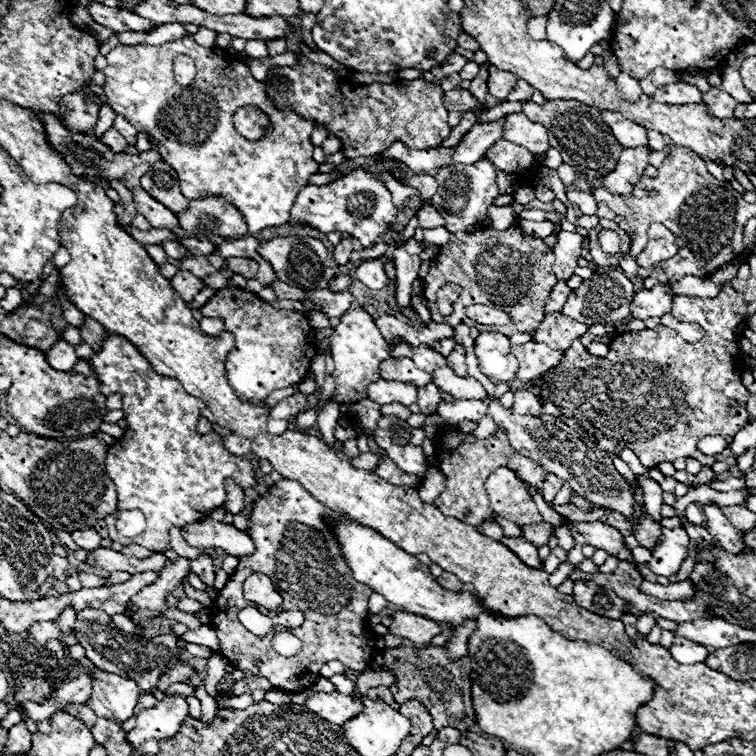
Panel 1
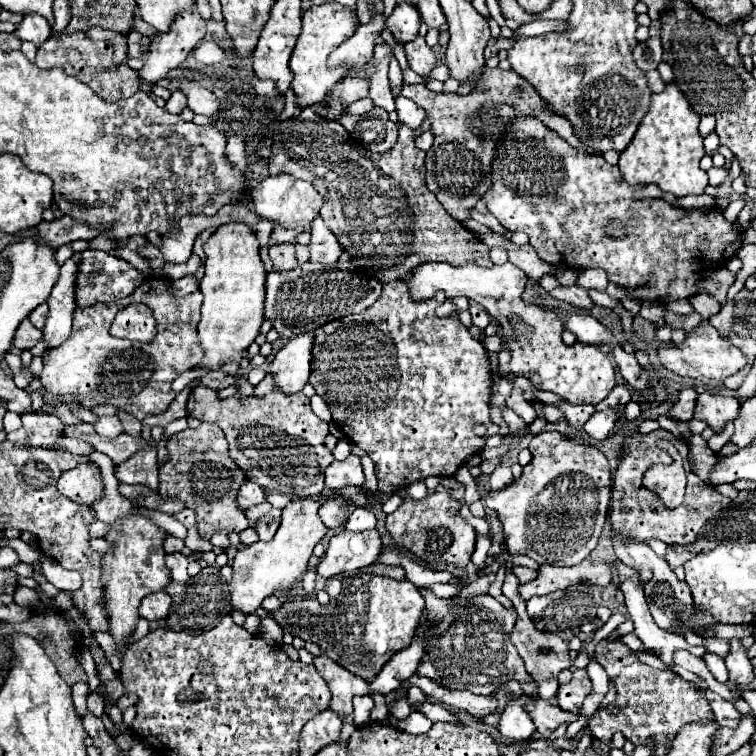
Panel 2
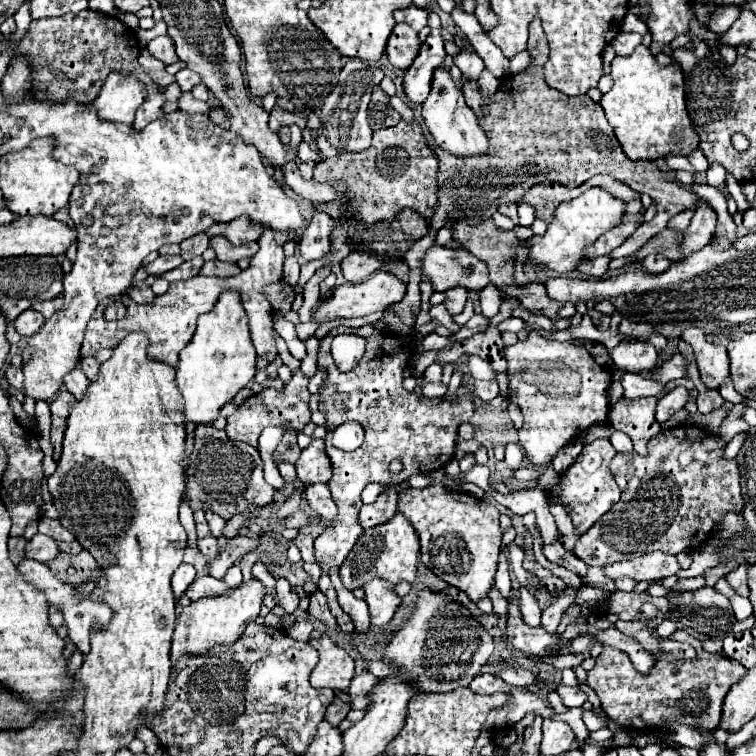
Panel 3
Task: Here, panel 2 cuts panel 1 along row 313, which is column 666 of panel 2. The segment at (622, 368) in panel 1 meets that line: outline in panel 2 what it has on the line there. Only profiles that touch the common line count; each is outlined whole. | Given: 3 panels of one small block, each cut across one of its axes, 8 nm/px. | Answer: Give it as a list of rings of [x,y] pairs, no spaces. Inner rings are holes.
[[[600,642],[596,646],[596,660],[606,668],[610,680],[616,684],[618,690],[616,702],[600,716],[602,742],[608,742],[614,732],[622,732],[624,738],[632,744],[646,744],[646,740],[652,738],[670,748],[674,736],[684,724],[710,720],[712,710],[706,698],[696,692],[696,688],[686,684],[686,680],[682,680],[678,674],[672,674],[670,670],[654,670],[642,664],[622,642]],[[614,706],[620,708],[618,714],[610,712]]]

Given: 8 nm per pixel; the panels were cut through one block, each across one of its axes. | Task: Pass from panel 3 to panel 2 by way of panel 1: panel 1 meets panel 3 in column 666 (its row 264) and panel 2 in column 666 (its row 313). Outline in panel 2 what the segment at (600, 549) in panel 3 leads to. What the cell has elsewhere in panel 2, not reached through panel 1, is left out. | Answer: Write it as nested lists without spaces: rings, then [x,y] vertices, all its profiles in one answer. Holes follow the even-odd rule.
[[[654,430],[650,434],[636,432],[630,438],[626,438],[626,442],[624,442],[624,450],[622,450],[618,468],[614,472],[612,508],[610,508],[612,530],[610,530],[610,534],[612,536],[620,534],[626,540],[638,540],[638,542],[648,542],[648,540],[654,538],[654,540],[660,540],[660,542],[670,544],[670,546],[690,546],[702,536],[704,524],[710,522],[718,512],[722,512],[730,504],[730,498],[716,492],[712,486],[702,482],[692,472],[690,462],[688,462],[688,450],[690,450],[688,442],[670,434],[670,442],[676,446],[676,450],[680,452],[682,462],[684,462],[684,470],[686,470],[686,476],[688,476],[688,486],[686,486],[688,494],[686,494],[686,500],[678,508],[668,508],[656,492],[648,490],[642,484],[644,470],[650,468],[654,462],[672,464],[672,458],[668,456],[668,452],[664,452],[656,446],[656,440],[658,440],[658,430]]]

